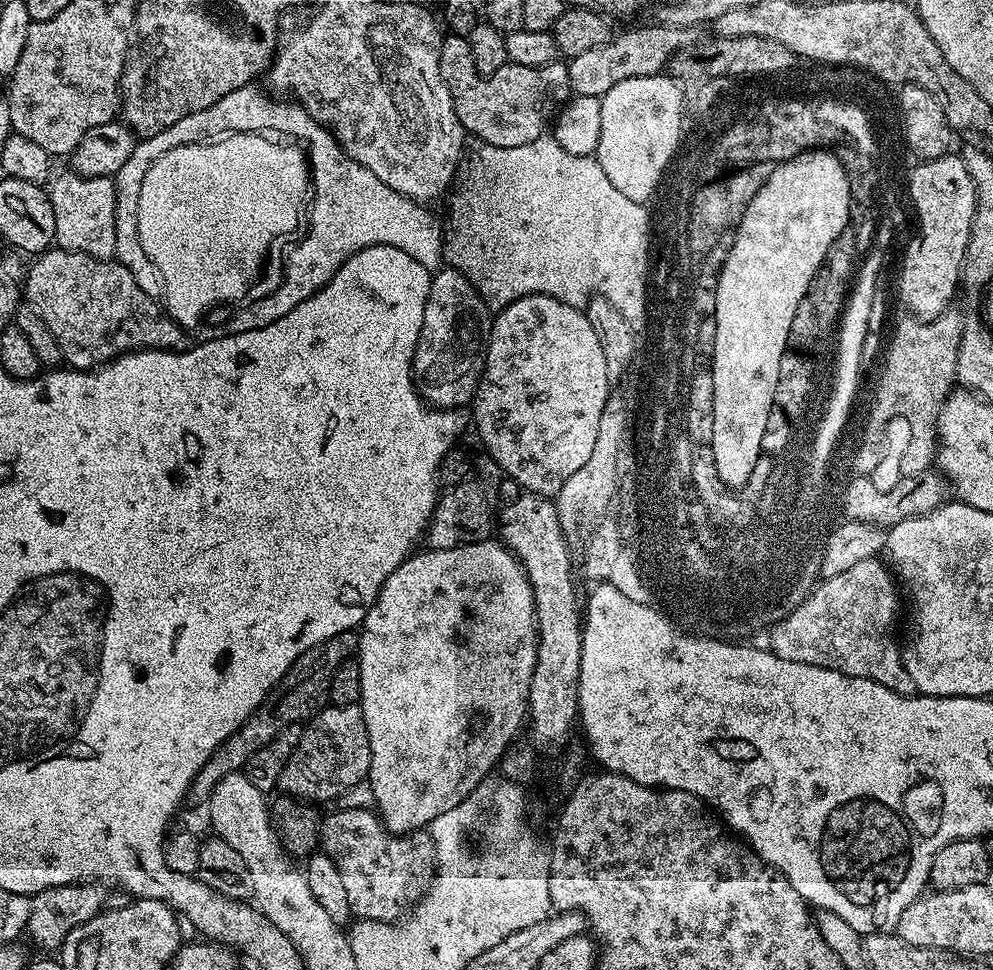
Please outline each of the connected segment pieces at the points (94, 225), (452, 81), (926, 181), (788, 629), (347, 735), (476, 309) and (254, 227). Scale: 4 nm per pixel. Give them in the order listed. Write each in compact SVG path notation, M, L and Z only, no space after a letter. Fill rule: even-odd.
M67 174L51 181L48 192L54 206L55 243L71 252L81 252L90 258L111 260L116 254L114 242L114 186L109 177L90 178Z
M448 34L441 39L440 69L465 133L499 148L526 146L545 135L547 128L544 127L547 124L549 127L550 121L573 95L568 65L564 62L553 62L541 68L507 63L502 70L481 76L463 36Z
M950 154L947 160L934 158L917 163L912 168L913 195L920 207L923 221L923 233L914 244L906 244L904 259L899 261L900 268L900 300L909 308L911 315L917 320L933 320L949 311L952 299L956 296L956 287L962 284L964 255L970 242L972 223L976 213L976 181L972 179L972 170L965 164L963 155Z
M879 559L858 562L858 566L817 583L796 609L771 629L771 651L790 662L822 666L873 680L903 696L913 695L916 683L904 665L901 645L892 641L898 584L880 563Z
M359 704L350 706L325 706L303 725L300 733L300 741L290 754L286 766L280 775L279 791L286 796L293 796L299 800L309 802L321 802L320 800L339 801L350 786L358 786L365 783L370 770L370 738L366 734L366 722L362 718L362 710Z
M452 267L436 272L430 282L422 330L412 359L412 382L421 400L433 408L460 410L476 395L484 359L488 353L488 337L492 335L493 313L478 290Z
M229 132L228 135L219 137L207 144L191 144L190 146L174 146L174 150L166 150L166 154L162 154L162 158L158 158L158 162L154 162L154 166L150 166L150 170L146 170L146 178L142 178L142 194L138 194L138 226L136 227L136 233L138 234L138 242L142 246L144 253L148 255L149 265L154 269L155 275L161 276L164 279L164 300L162 299L162 307L169 316L172 317L174 323L179 324L181 328L185 330L191 330L196 323L200 320L200 315L203 312L207 313L209 310L212 310L212 300L221 300L224 304L224 296L232 296L232 292L236 292L236 296L240 296L240 292L244 292L244 288L252 288L252 279L256 278L259 275L260 268L264 262L264 258L268 258L269 262L276 265L276 270L273 270L272 273L269 273L267 276L260 276L260 293L264 296L268 296L272 293L272 281L284 279L284 269L283 266L286 262L285 255L283 253L278 254L280 247L282 247L286 240L284 237L287 236L288 239L295 241L297 237L301 235L302 228L301 225L305 223L306 220L306 207L304 208L304 203L309 203L310 200L310 165L308 163L307 155L295 143L292 142L280 142L284 144L275 144L274 141L268 140L267 135L257 134L255 132Z

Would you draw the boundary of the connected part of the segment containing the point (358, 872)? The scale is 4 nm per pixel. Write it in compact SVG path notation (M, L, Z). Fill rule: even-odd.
M337 807L323 817L319 847L338 866L353 917L387 924L399 921L416 901L424 897L436 870L436 847L427 830L397 833L388 831L375 811Z

